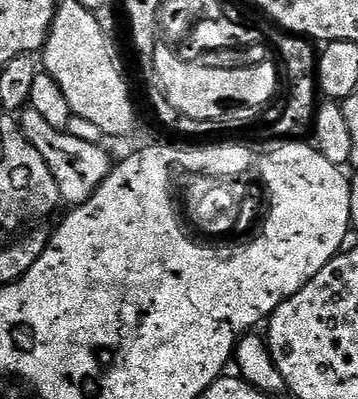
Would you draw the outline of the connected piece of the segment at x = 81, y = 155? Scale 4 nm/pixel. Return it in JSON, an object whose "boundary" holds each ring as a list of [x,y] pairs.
{"boundary":[[[30,106],[18,113],[17,119],[25,138],[29,138],[29,142],[33,142],[33,146],[37,149],[37,154],[45,158],[57,182],[59,199],[64,205],[84,204],[95,193],[97,186],[101,186],[101,182],[105,182],[105,178],[111,173],[113,159],[111,160],[103,144],[81,142],[81,138],[73,138],[66,130],[49,126],[49,122],[45,122],[45,118],[41,118],[41,114],[37,114],[37,110],[33,110]]]}

